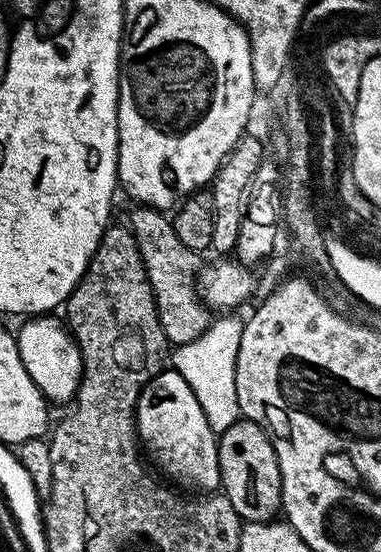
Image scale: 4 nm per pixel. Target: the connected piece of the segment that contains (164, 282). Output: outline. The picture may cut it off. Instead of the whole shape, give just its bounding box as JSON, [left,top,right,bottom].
[127,204,211,347]

